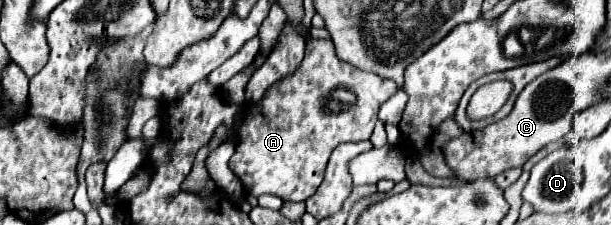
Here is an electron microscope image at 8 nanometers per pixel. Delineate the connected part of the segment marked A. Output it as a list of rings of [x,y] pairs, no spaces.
[[[309,37],[305,57],[295,73],[275,81],[261,101],[243,105],[239,143],[229,161],[245,193],[279,195],[283,201],[305,201],[325,179],[333,149],[345,141],[371,137],[379,105],[397,91],[397,83],[365,73],[337,57],[331,39]]]

